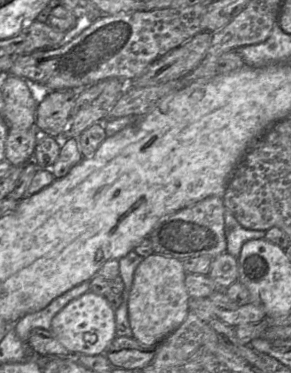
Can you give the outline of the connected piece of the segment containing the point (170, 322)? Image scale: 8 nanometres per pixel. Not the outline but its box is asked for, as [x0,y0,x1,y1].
[128,254,190,346]

